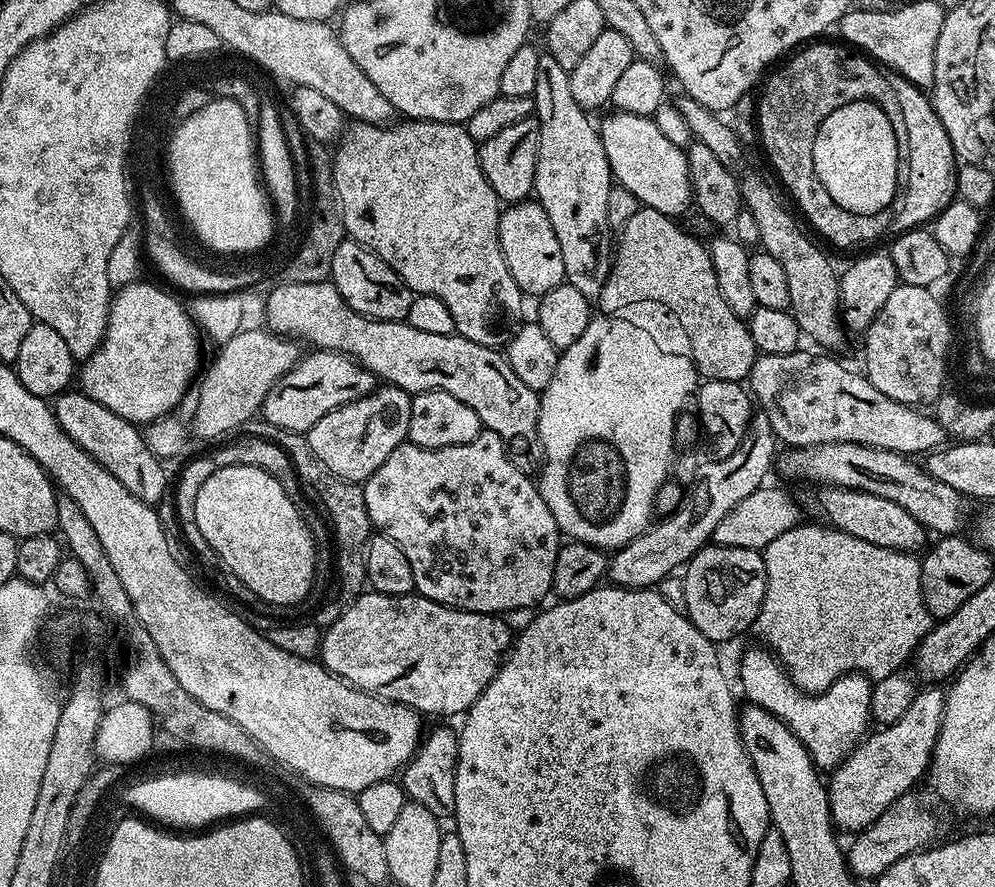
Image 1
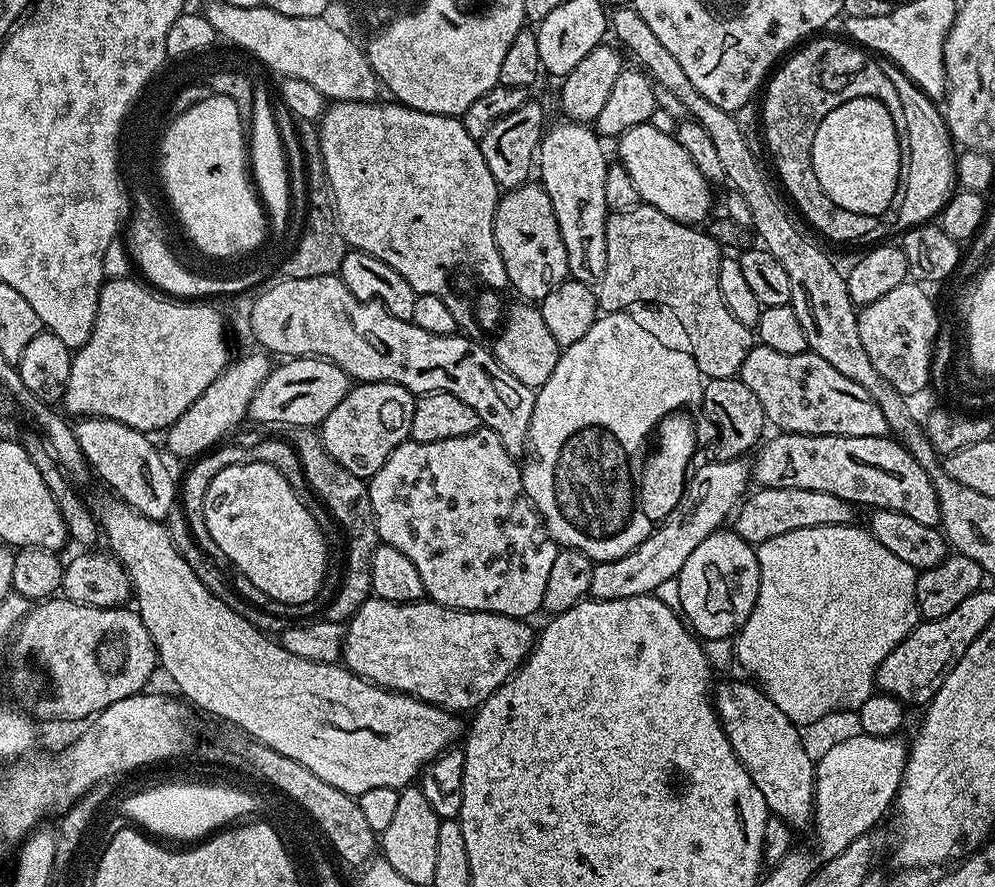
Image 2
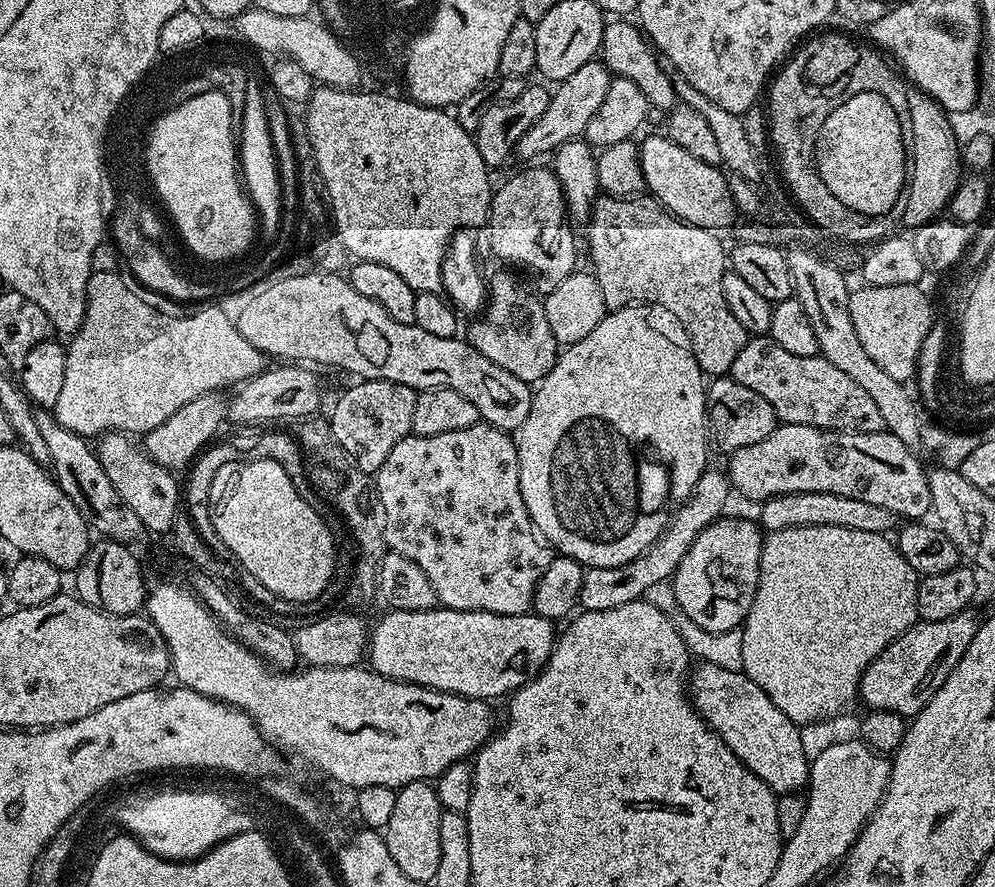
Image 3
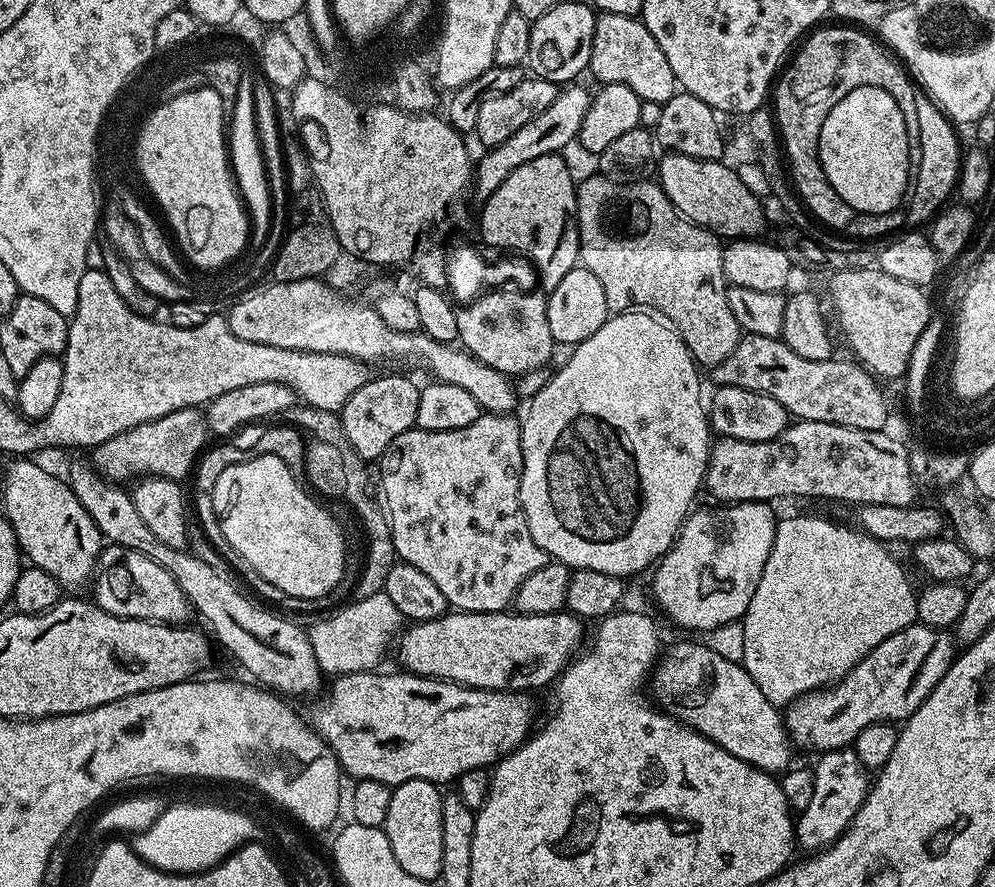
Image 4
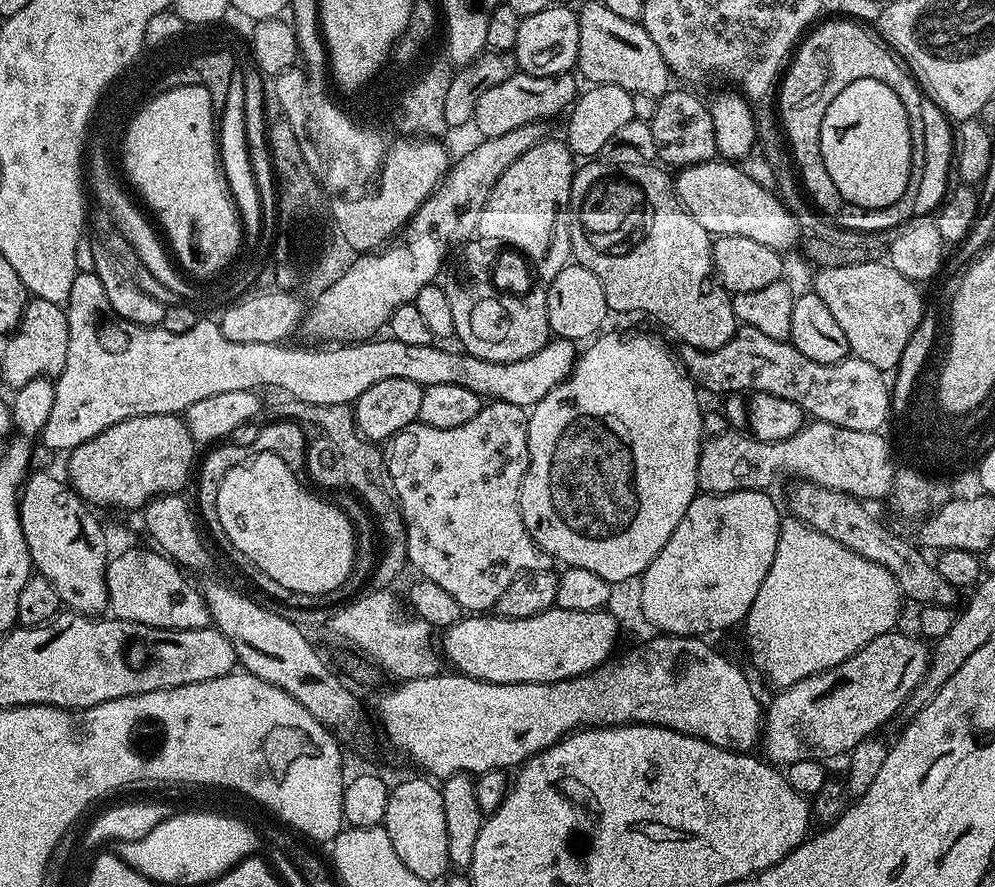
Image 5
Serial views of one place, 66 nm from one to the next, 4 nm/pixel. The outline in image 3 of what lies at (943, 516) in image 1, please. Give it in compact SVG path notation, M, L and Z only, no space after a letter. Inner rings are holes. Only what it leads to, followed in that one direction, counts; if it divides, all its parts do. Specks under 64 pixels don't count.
M781 423L762 442L754 446L742 446L727 457L726 475L729 485L736 488L748 500L763 502L771 496L817 492L818 494L842 494L842 498L858 498L873 506L886 506L897 517L920 522L932 511L930 486L925 465L916 461L917 453L908 448L894 433L882 432L833 432L831 428L815 428L801 424Z

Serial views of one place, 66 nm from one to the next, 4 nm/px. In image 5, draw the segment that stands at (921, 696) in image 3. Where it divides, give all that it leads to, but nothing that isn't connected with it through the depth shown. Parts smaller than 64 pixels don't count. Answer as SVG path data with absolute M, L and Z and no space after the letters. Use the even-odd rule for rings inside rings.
M893 630L882 634L862 650L846 658L846 662L810 678L802 678L802 682L794 682L794 686L779 689L769 704L767 701L766 711L762 716L763 755L776 766L787 766L803 760L828 762L831 756L843 757L857 748L862 741L879 733L876 731L887 720L898 715L900 707L907 700L913 699L916 689L924 681L924 675L928 673L929 645L919 635L907 636L900 631Z

